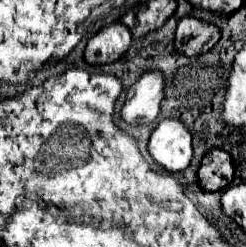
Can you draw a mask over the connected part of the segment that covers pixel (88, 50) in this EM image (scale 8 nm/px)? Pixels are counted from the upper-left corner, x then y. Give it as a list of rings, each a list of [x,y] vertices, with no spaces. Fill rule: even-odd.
[[[107,25],[87,43],[83,57],[89,65],[115,63],[129,49],[131,39],[133,35],[125,25]]]

